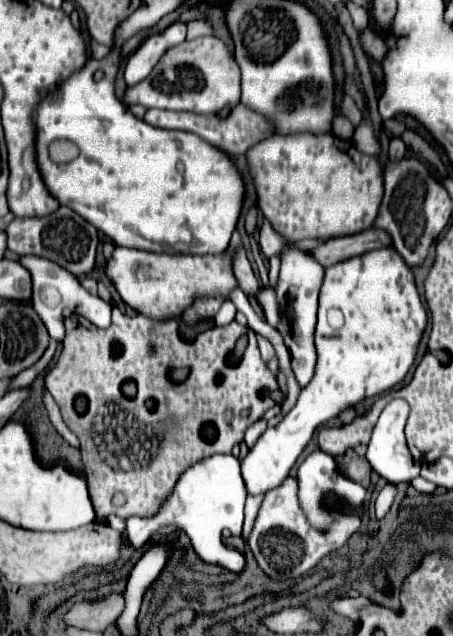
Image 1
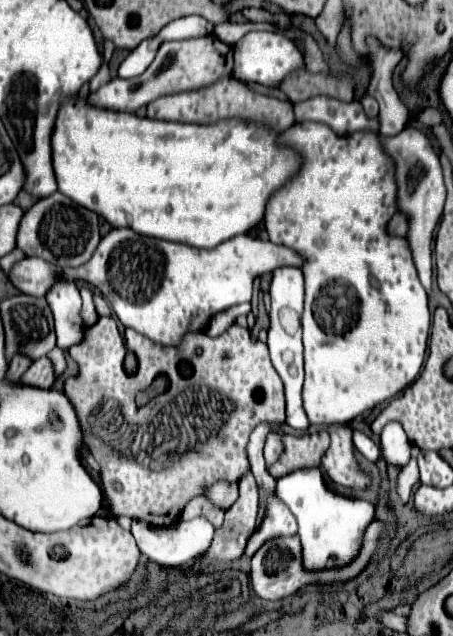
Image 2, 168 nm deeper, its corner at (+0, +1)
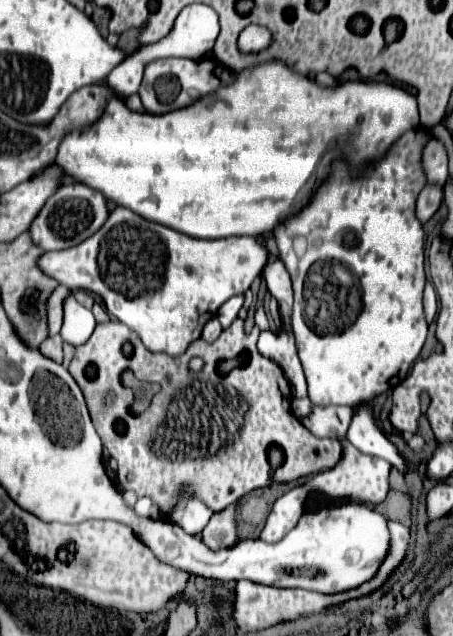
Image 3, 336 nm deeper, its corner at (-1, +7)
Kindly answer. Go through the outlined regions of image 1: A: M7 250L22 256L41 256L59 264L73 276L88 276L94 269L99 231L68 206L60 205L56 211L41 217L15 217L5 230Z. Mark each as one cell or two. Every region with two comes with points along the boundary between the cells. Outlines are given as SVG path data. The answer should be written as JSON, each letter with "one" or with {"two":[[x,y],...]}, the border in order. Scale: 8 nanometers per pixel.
{"A":"one"}

